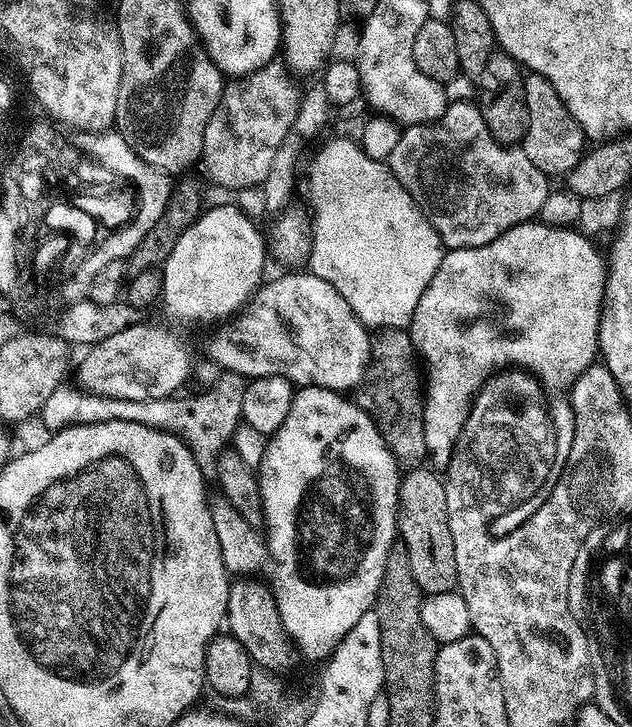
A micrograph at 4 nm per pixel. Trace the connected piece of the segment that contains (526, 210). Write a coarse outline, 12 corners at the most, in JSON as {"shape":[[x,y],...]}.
{"shape":[[453,99],[386,163],[448,250],[535,221],[549,177]]}

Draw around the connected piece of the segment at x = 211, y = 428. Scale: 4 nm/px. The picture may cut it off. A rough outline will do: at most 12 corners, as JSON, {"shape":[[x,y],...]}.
{"shape":[[221,371],[197,396],[141,400],[64,382],[48,430],[124,421],[175,432],[205,481],[242,423],[249,377]]}

